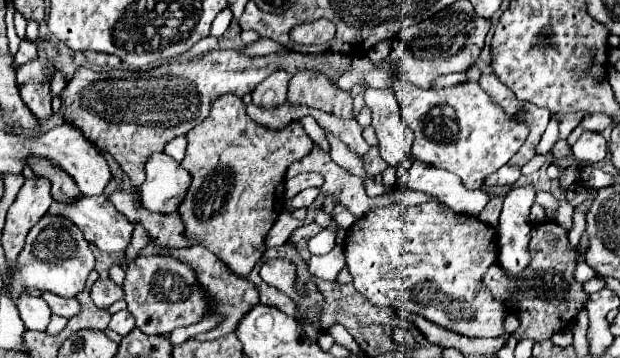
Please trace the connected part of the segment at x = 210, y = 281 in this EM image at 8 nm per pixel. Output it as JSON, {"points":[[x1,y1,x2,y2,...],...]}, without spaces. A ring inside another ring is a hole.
{"points":[[151,243,149,247,145,247,141,251,141,255,175,255,179,257,181,261,189,263,195,271,197,271,197,279,201,283,201,287,205,291,209,291,209,295,217,301,217,307,215,307,215,313,221,313,225,319,223,323,215,329,215,331,209,331,209,333,198,334,194,338,199,341,211,341,227,333,233,333,235,327,237,327,237,321,241,321,241,317,245,317,245,313,249,313,249,309,253,309,253,305,259,303,259,293,257,293,257,287,247,279,247,277,237,277,233,271,229,271,229,267,225,263,221,263,211,251,207,251,204,246,196,245,193,247,182,249,164,249,160,245]]}

